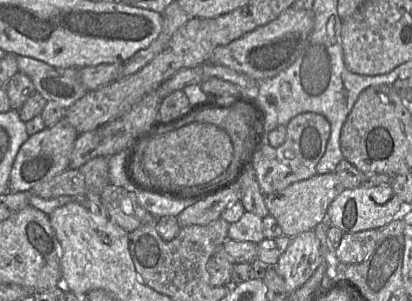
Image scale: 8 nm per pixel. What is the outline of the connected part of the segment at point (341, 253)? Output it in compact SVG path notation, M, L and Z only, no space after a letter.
M370 229L344 233L340 245L335 249L336 257L345 265L363 262L372 252L379 232L379 229Z

